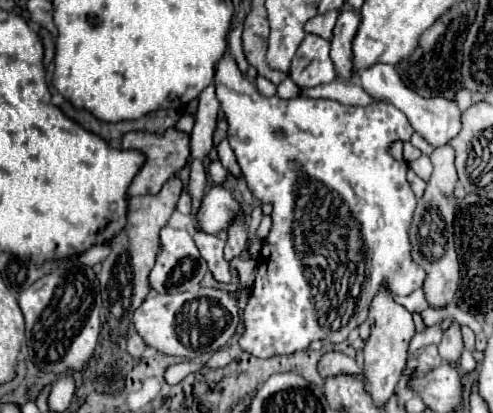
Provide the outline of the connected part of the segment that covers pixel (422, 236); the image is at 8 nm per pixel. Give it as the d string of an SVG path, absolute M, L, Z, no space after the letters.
M450 145L438 147L430 155L434 163L432 179L426 185L424 195L418 199L414 219L410 225L410 243L412 243L412 259L426 271L424 279L424 297L434 307L448 307L456 299L458 281L460 281L460 261L454 245L454 213L456 213L456 169L454 169L454 151Z

